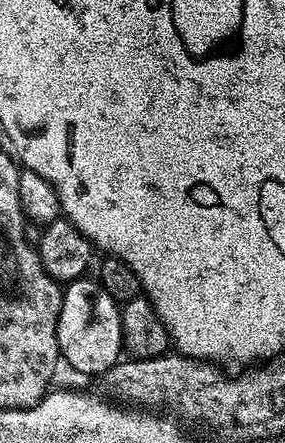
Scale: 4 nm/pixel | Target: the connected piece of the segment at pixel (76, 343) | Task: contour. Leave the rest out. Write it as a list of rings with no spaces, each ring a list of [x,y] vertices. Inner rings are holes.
[[[95,278],[73,279],[63,288],[61,312],[58,313],[58,345],[61,360],[80,375],[102,377],[115,363],[121,362],[124,342],[120,324],[121,304],[106,293]]]

